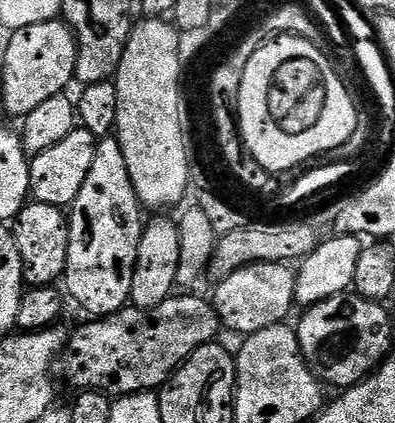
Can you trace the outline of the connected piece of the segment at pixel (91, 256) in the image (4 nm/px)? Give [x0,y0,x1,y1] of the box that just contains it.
[63,136,145,318]

